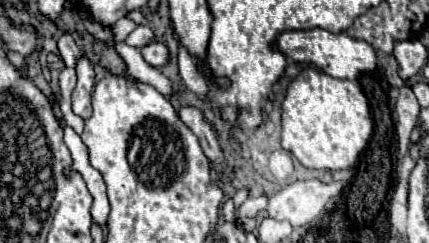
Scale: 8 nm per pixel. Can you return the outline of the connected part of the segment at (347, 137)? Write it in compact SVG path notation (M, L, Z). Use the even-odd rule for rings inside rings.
M312 66L302 70L300 76L290 82L288 94L282 104L282 148L292 152L306 168L344 170L354 166L360 152L366 148L372 136L372 128L374 122L372 122L370 106L360 83L332 78Z

